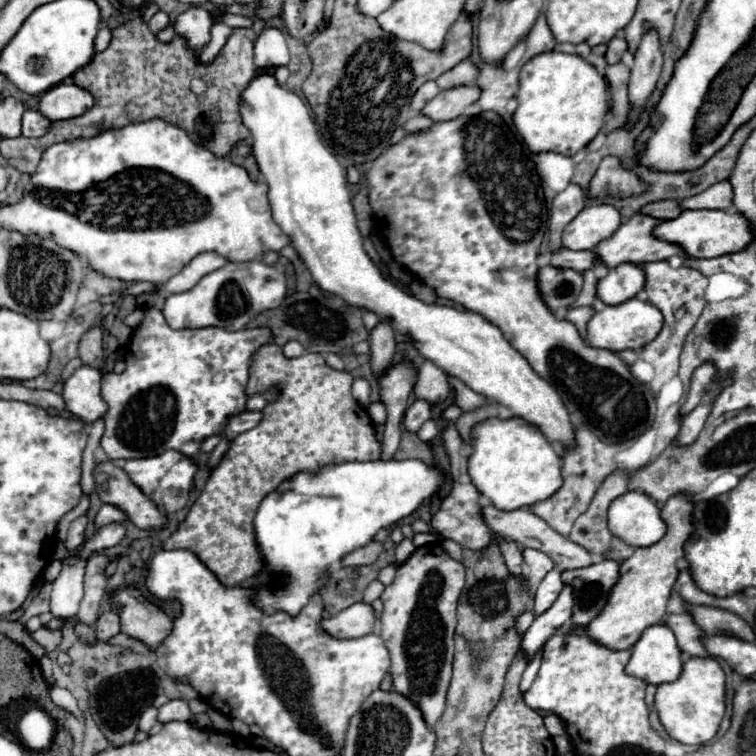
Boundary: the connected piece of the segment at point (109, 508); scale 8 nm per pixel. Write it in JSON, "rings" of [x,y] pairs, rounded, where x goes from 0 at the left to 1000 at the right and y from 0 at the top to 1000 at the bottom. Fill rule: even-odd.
{"rings":[[[135,668],[127,687],[124,687],[124,694],[138,697],[138,694],[143,694],[148,689],[164,689],[164,687],[167,687],[164,679],[159,679],[159,673],[153,673],[151,668]]]}

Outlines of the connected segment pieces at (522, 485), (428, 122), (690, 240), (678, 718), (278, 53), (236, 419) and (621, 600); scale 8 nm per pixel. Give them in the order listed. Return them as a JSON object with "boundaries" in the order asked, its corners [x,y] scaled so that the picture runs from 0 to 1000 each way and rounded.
{"boundaries":[[[[688,552],[643,554],[624,565],[624,602],[619,607],[619,628],[624,642],[651,663],[656,673],[677,676],[706,668],[735,652],[743,642],[741,604],[725,581]]],[[[548,152],[545,157],[540,157],[540,160],[534,163],[534,173],[537,173],[537,176],[558,176],[558,173],[569,171],[571,165],[574,165],[571,157],[566,157],[566,155],[561,155],[561,152]]],[[[902,279],[892,290],[873,292],[862,311],[873,319],[902,327],[913,340],[952,340],[958,335],[974,335],[995,319],[995,303],[984,287],[974,287],[974,279]]],[[[913,869],[905,882],[902,890],[894,901],[889,903],[876,903],[868,911],[868,940],[870,940],[870,951],[876,956],[876,962],[881,964],[881,970],[907,985],[929,985],[934,980],[939,980],[950,962],[952,954],[958,948],[958,906],[960,906],[960,896],[955,882],[950,880],[947,872],[942,869]]],[[[352,36],[336,62],[336,83],[341,91],[354,91],[354,89],[373,89],[381,86],[384,73],[378,62],[378,49],[373,46],[370,38]]],[[[323,544],[323,546],[315,546],[315,549],[304,552],[302,560],[299,560],[299,567],[296,567],[296,578],[302,583],[307,583],[312,575],[339,565],[344,552],[347,552],[347,546],[333,546],[333,544]]],[[[894,655],[884,660],[873,676],[876,689],[881,692],[881,708],[860,724],[844,724],[839,734],[820,747],[820,763],[807,779],[796,808],[778,827],[759,829],[757,835],[775,840],[780,848],[794,851],[804,858],[820,861],[820,858],[833,858],[847,845],[847,837],[852,832],[876,824],[881,816],[884,790],[894,771],[894,758],[897,758],[894,742],[905,737],[905,718],[915,705],[913,681],[915,681],[915,665],[905,655]]]]}

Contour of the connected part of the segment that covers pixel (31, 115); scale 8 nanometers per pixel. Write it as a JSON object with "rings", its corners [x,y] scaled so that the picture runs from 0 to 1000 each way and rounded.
{"rings":[[[34,147],[29,152],[29,179],[32,181],[56,181],[66,171],[66,160],[53,147]]]}

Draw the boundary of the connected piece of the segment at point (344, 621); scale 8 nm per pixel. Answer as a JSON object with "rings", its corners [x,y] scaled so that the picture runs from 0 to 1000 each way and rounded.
{"rings":[[[468,798],[423,824],[423,832],[442,845],[474,845],[495,837],[495,829],[495,808],[484,798]]]}

